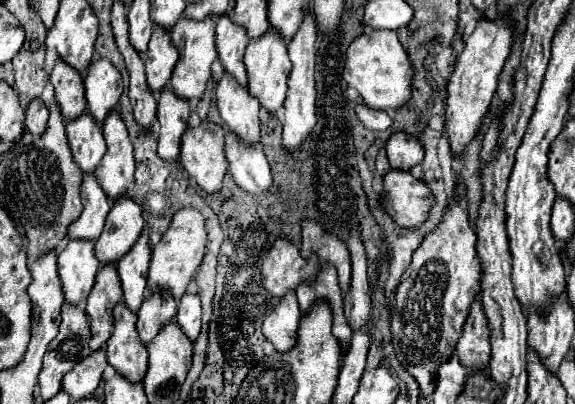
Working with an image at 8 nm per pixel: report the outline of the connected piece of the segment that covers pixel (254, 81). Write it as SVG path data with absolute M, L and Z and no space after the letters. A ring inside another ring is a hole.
M270 27L262 37L250 39L246 53L244 53L244 65L248 73L248 89L252 91L252 95L256 95L260 105L266 107L270 113L278 113L284 105L284 95L288 89L286 79L288 79L288 71L292 65L288 63L286 43L280 37L280 33L274 31L274 27Z

